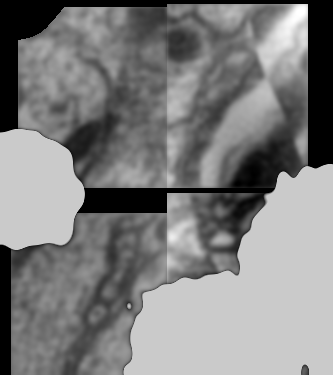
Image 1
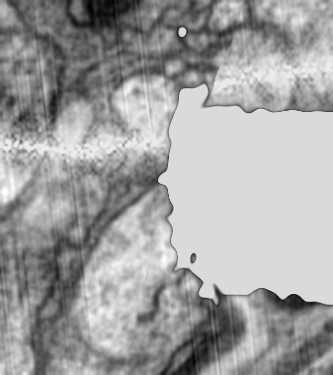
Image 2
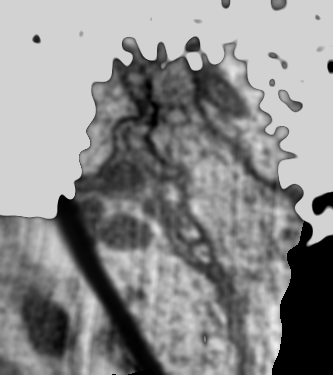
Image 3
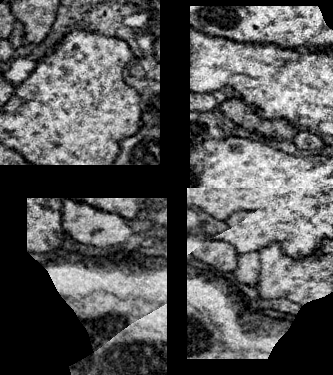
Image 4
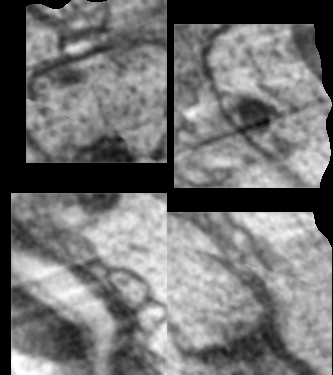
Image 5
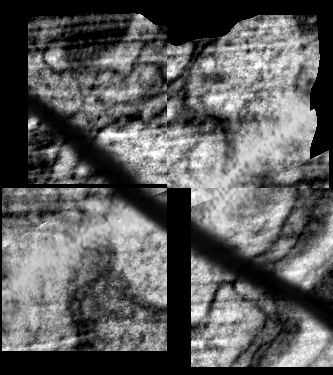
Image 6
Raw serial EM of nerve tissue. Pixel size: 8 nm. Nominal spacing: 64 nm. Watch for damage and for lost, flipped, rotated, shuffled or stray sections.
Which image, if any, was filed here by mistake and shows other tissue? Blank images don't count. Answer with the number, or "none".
none

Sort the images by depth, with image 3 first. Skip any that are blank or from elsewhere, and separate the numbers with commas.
3, 1, 4, 5, 2, 6

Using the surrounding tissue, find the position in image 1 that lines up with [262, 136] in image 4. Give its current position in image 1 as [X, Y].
[125, 280]

